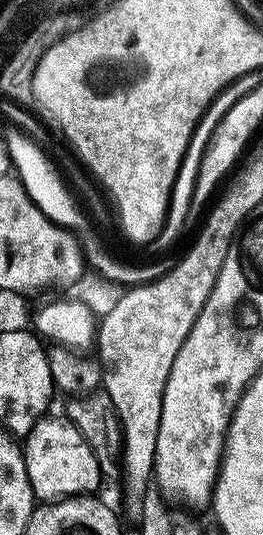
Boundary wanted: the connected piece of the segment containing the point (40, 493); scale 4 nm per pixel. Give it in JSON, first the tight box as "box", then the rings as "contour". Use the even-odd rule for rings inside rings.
{"box":[22,416,102,500],"contour":[[[45,416],[34,424],[22,442],[22,453],[33,495],[40,500],[63,500],[88,496],[99,488],[102,475],[98,460],[90,452],[90,444],[82,440],[82,432],[63,417]]]}

